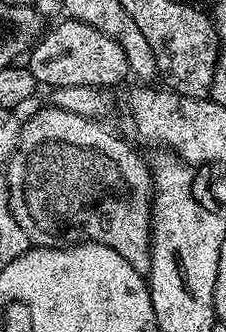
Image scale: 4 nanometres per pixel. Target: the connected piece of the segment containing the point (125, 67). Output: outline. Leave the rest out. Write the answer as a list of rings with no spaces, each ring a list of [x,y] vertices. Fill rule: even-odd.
[[[63,18],[63,23],[58,23],[54,28],[47,30],[34,44],[28,55],[28,66],[32,77],[43,87],[57,89],[60,87],[93,87],[95,89],[107,89],[122,83],[130,75],[128,57],[124,49],[112,37],[108,37],[100,29],[96,29],[87,23],[81,23],[78,19]]]

